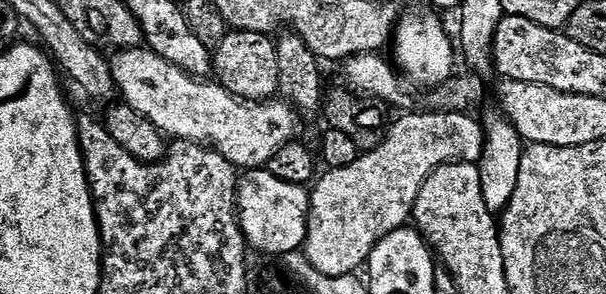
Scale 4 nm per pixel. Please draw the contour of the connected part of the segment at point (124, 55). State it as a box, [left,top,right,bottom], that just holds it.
[109,45,300,169]

